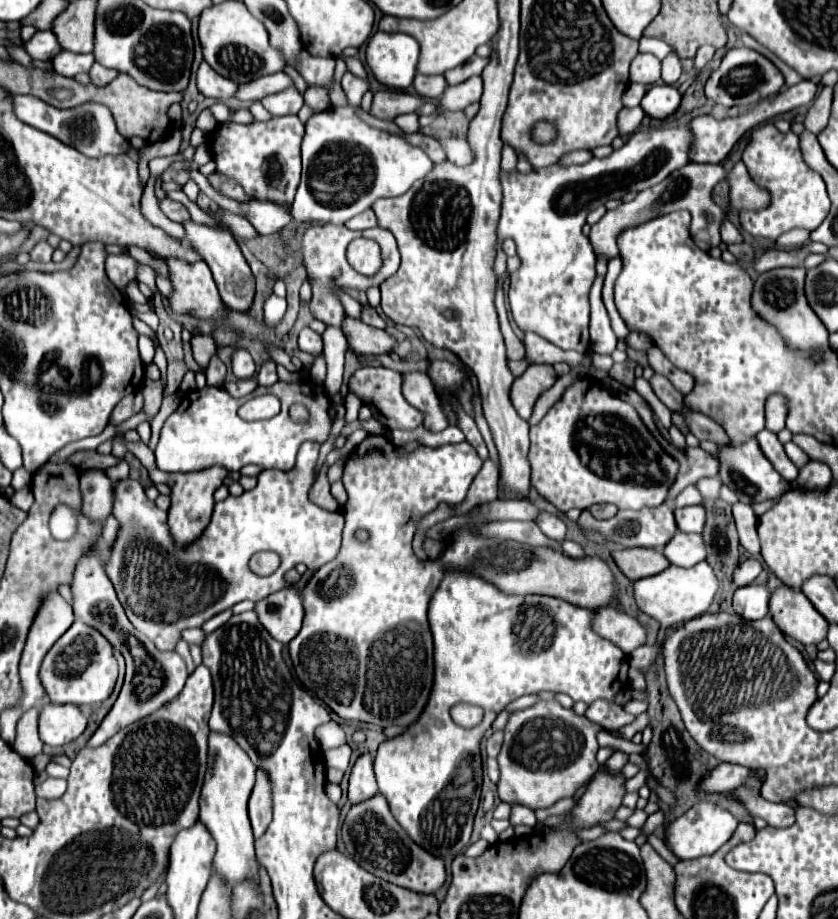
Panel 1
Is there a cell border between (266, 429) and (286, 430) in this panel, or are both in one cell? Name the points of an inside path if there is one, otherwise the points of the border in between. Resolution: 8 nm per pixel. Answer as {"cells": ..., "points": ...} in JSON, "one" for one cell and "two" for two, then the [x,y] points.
{"cells":"one","points":[[276,430]]}

